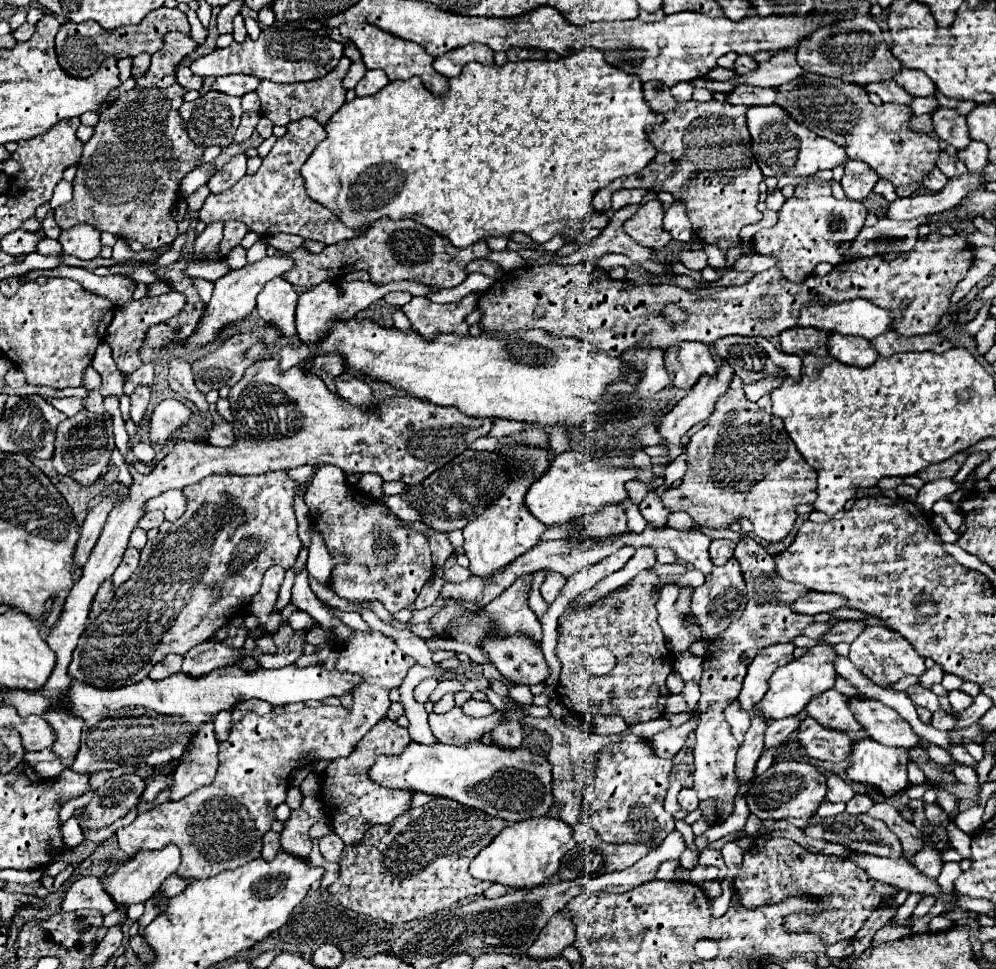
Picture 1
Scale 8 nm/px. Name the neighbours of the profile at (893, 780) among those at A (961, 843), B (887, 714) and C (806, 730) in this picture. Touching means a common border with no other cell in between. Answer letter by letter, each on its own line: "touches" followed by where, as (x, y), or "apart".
A: apart
B: touches (888, 745)
C: touches (851, 749)

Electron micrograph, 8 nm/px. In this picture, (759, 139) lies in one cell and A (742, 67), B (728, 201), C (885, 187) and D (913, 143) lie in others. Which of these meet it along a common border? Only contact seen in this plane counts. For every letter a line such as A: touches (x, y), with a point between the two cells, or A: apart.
A: apart
B: touches (751, 144)
C: apart
D: touches (811, 130)

